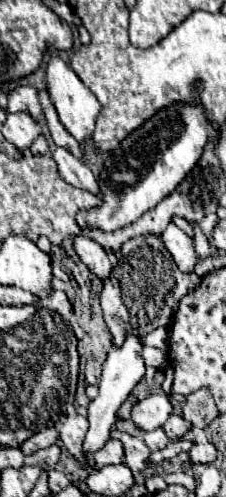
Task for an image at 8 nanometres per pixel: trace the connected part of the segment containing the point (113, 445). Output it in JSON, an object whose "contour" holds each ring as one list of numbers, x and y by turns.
{"contour":[[108,439,106,447,102,447,102,451,94,453,94,463,98,467,110,465,110,463,122,463,124,461,124,451,122,451,122,443,118,439]]}

